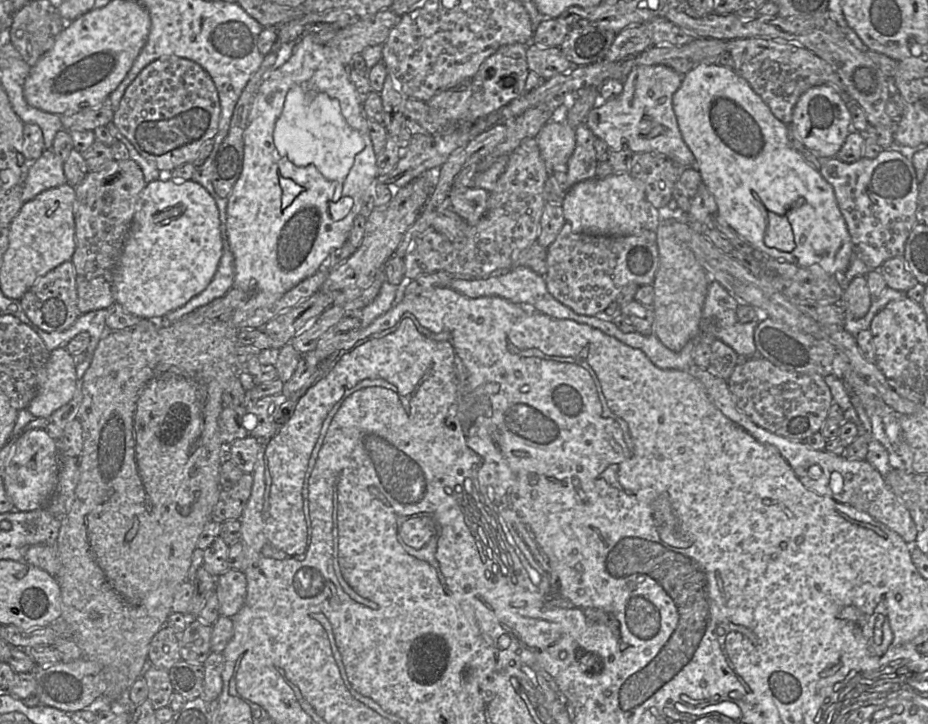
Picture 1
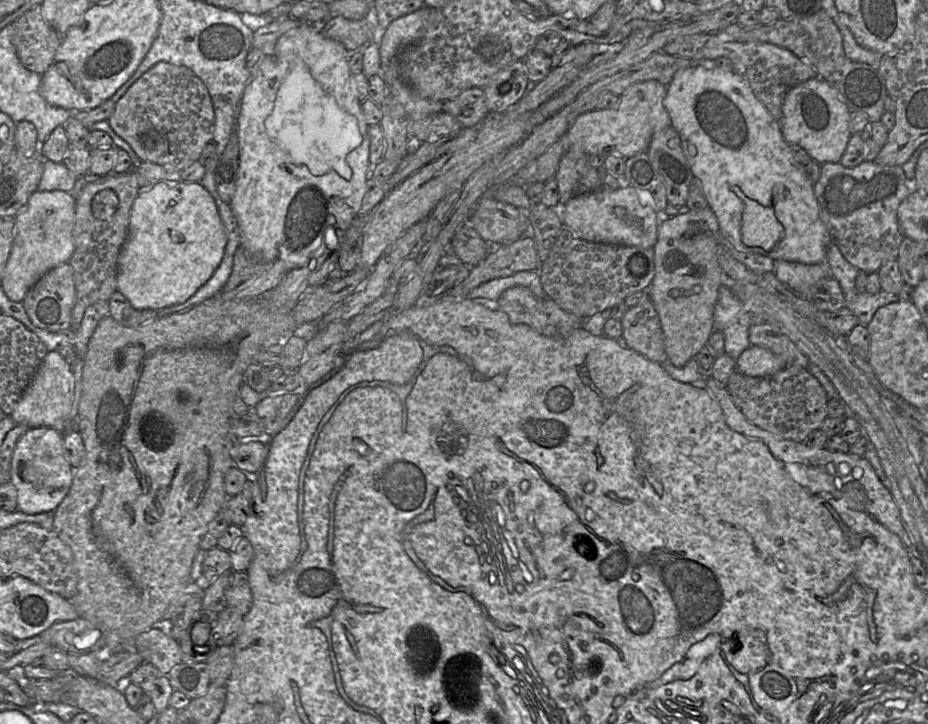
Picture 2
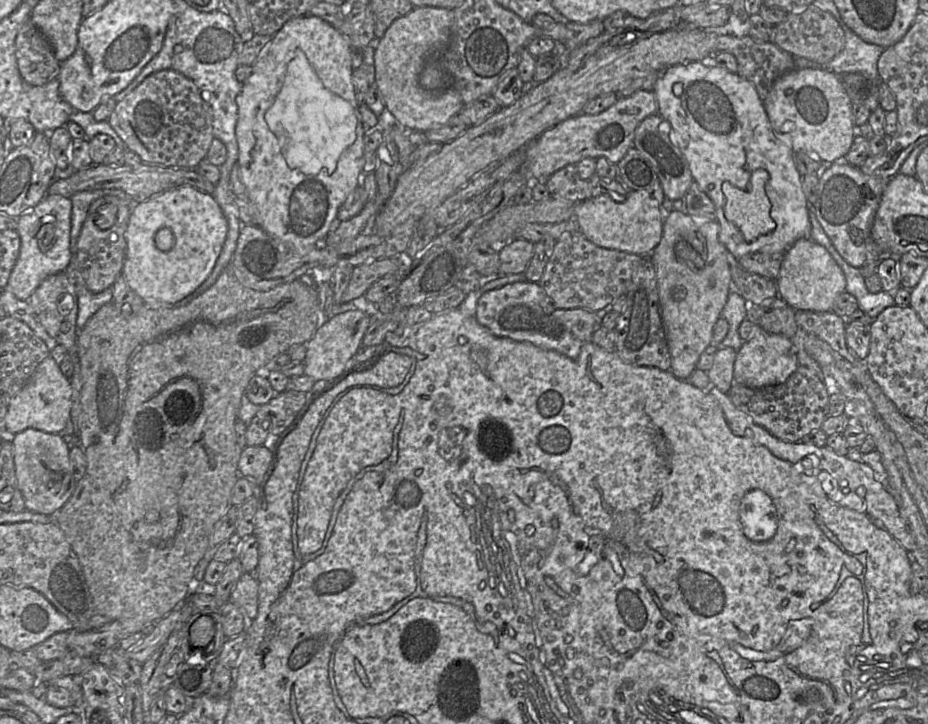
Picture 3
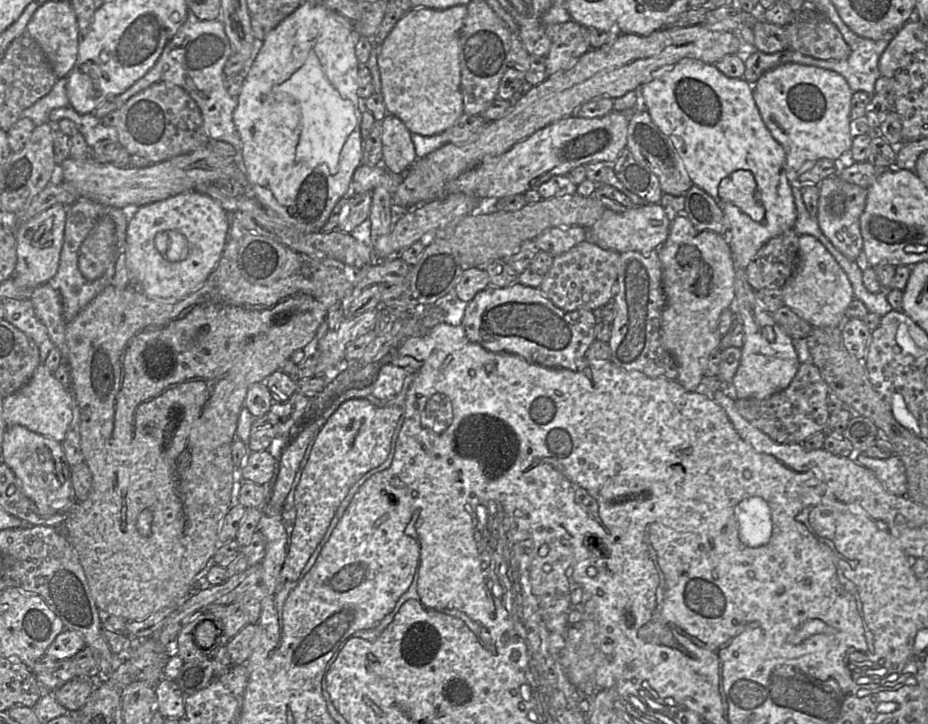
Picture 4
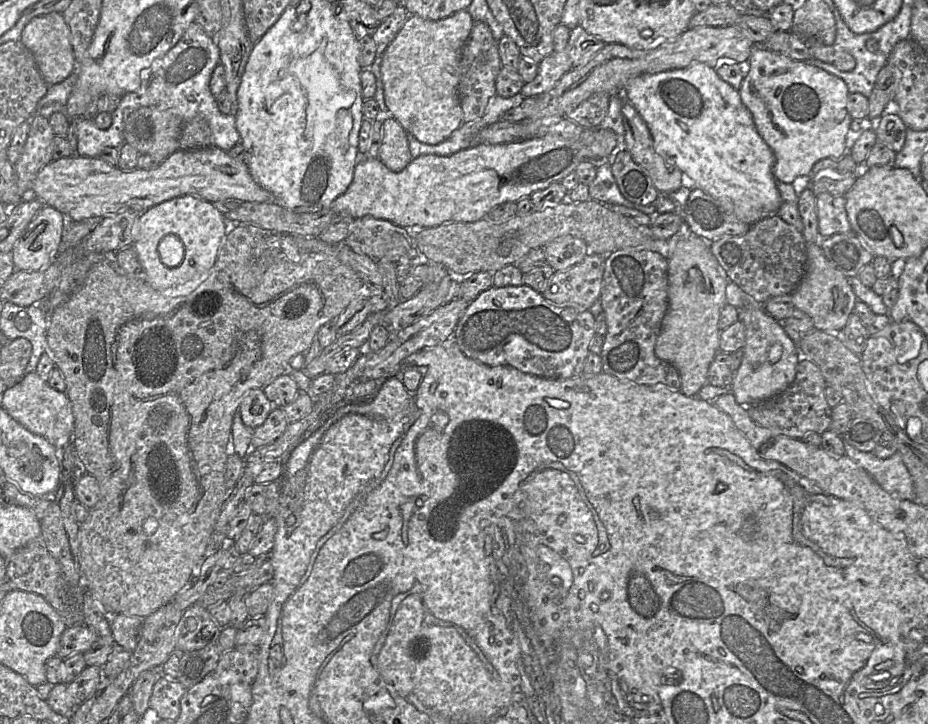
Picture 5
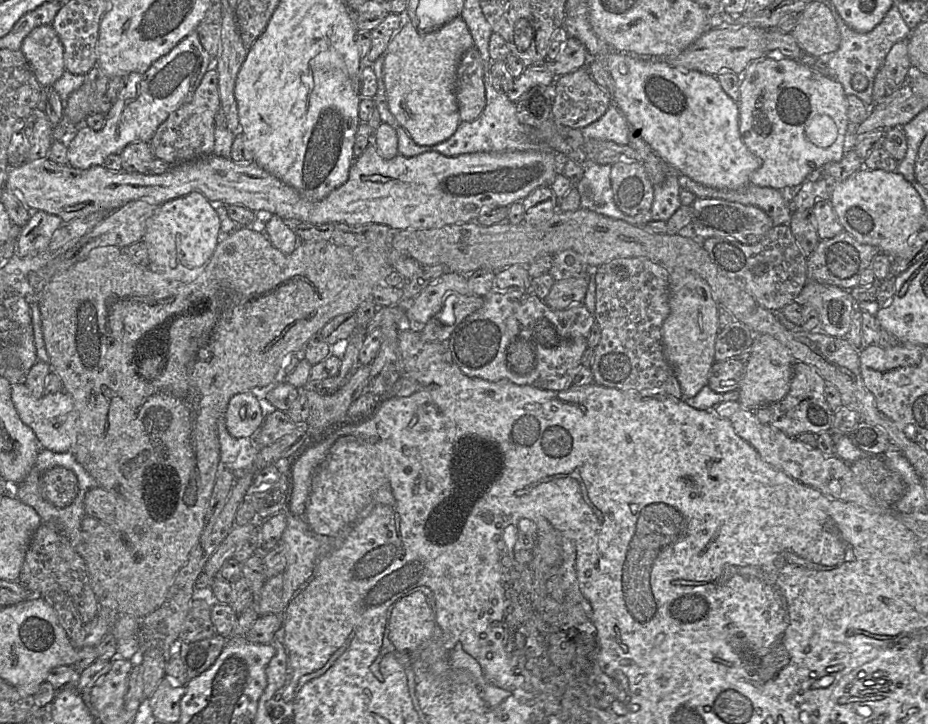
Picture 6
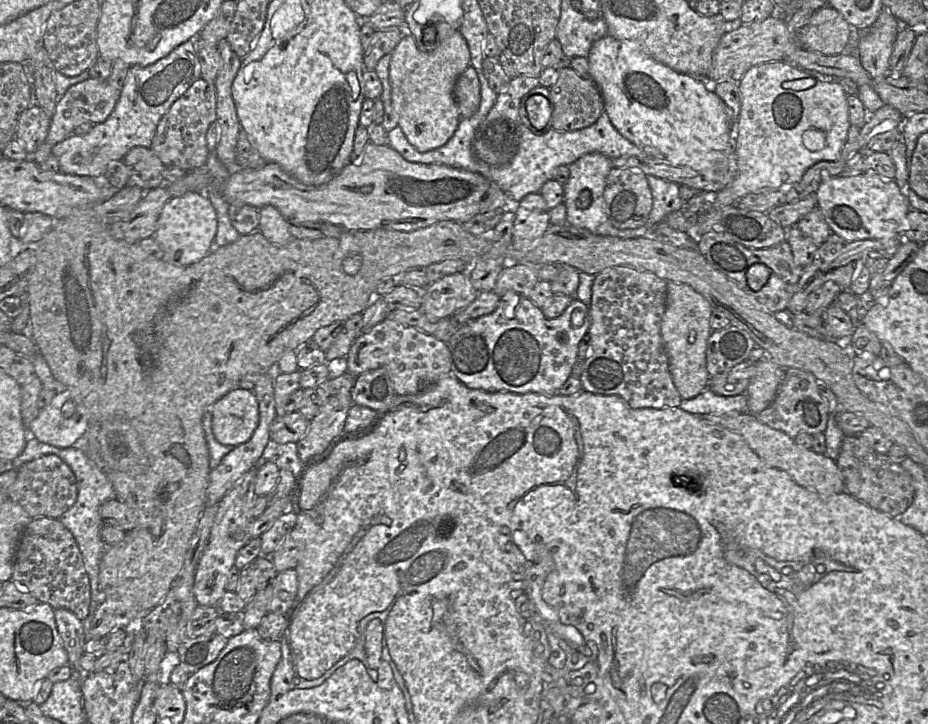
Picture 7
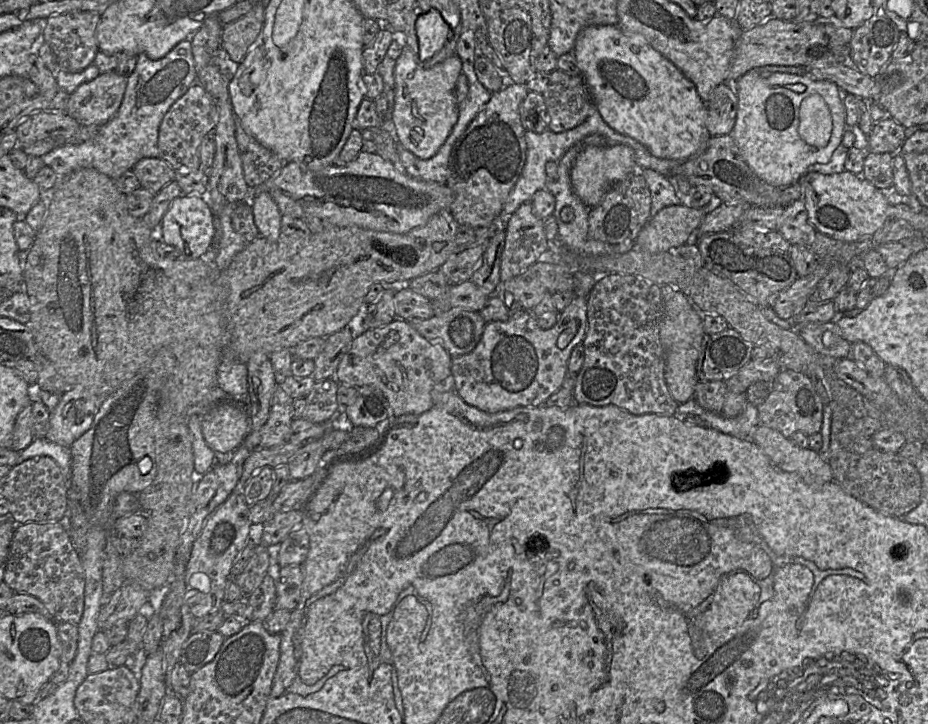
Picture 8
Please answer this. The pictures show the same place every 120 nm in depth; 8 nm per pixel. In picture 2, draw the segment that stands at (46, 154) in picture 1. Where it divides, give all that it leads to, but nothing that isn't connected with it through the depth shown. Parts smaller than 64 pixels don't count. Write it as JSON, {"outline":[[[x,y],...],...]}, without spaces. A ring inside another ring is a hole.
{"outline":[[[45,160],[43,174],[37,190],[61,190],[71,193],[71,195],[77,199],[84,185],[97,178],[99,178],[99,176],[91,176],[90,174],[77,178],[66,168],[63,162],[54,163],[52,161]]]}

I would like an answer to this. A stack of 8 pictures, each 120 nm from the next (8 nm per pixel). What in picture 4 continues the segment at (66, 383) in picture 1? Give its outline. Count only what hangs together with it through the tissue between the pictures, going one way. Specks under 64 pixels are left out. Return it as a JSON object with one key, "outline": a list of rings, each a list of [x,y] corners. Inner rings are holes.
{"outline":[[[39,364],[30,380],[3,400],[3,418],[7,425],[21,425],[58,442],[65,439],[72,420],[71,391],[67,390],[45,366]]]}

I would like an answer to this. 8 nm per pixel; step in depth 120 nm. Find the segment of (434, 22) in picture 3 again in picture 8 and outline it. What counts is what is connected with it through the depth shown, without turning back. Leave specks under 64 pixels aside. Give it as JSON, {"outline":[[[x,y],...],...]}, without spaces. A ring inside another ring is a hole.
{"outline":[[[408,46],[396,60],[394,70],[395,96],[390,128],[396,141],[420,159],[433,157],[445,143],[458,120],[456,83],[462,73],[462,61],[457,54],[425,69],[416,61]]]}

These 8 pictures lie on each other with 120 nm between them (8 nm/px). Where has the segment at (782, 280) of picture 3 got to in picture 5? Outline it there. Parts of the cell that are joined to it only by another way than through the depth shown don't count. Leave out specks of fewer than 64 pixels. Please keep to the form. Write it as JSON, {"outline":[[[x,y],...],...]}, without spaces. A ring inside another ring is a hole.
{"outline":[[[820,243],[806,244],[807,262],[805,274],[795,290],[790,294],[796,309],[808,314],[815,329],[824,332],[841,332],[849,316],[853,313],[857,297],[847,277],[836,270],[826,259]]]}

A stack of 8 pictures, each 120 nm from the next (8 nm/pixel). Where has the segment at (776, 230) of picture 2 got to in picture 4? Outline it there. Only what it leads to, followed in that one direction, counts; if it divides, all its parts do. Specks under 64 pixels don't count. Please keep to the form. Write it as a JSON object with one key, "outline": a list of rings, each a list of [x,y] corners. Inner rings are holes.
{"outline":[[[738,170],[723,178],[718,186],[721,200],[736,206],[755,222],[765,218],[765,208],[755,197],[756,182],[754,175],[747,170]]]}

